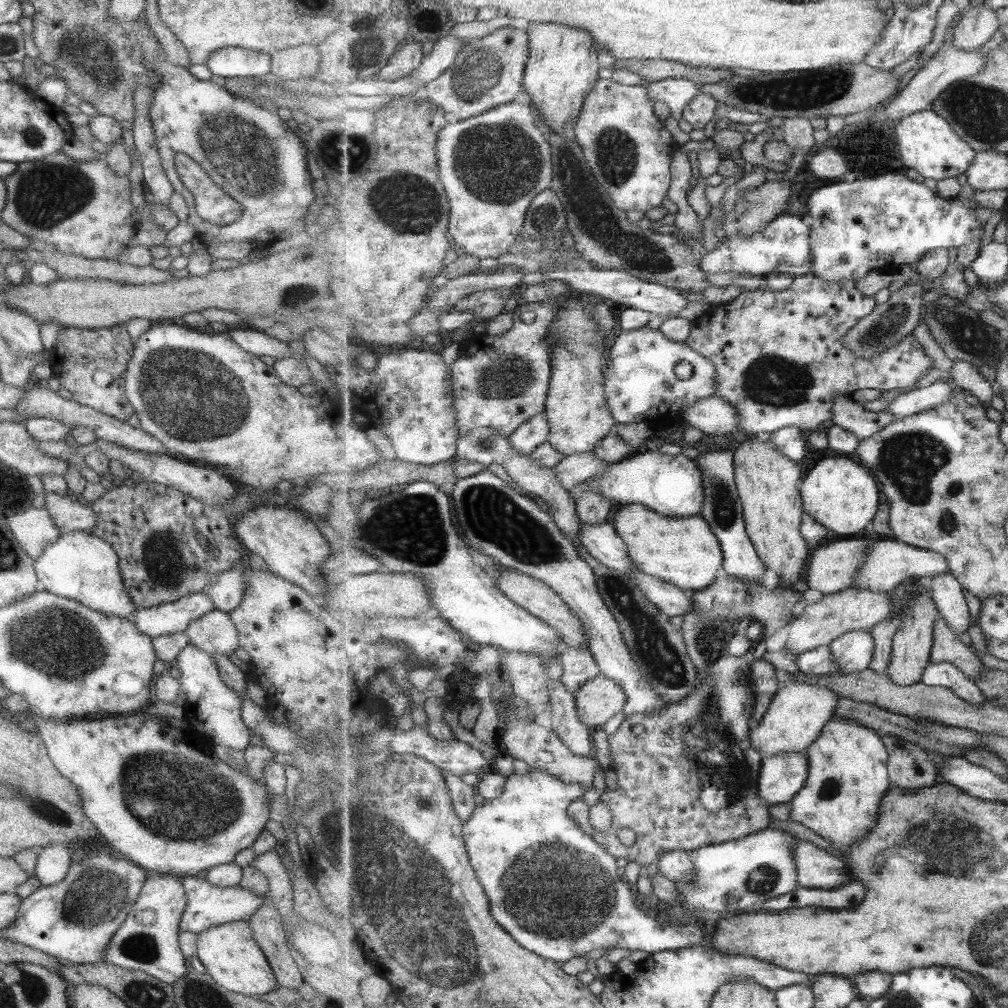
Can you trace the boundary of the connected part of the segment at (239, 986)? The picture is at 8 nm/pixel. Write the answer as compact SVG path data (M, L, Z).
M248 920L220 924L200 932L196 942L196 955L207 968L207 973L226 990L248 997L258 997L279 987L276 975L256 942Z

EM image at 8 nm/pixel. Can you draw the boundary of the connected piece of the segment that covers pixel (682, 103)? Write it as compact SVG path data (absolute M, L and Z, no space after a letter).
M666 78L654 82L649 86L650 96L654 101L663 101L670 108L671 115L680 120L680 126L686 133L690 133L694 126L683 118L685 108L698 94L702 94L700 83L686 78Z

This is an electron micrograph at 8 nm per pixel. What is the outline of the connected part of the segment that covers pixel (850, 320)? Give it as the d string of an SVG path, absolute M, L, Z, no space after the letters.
M811 272L797 276L788 290L745 290L734 302L714 306L705 316L693 322L694 328L687 343L710 357L714 366L718 367L716 395L732 401L732 405L740 411L740 431L767 437L790 426L815 430L833 418L836 396L852 396L865 389L891 391L910 388L912 391L919 380L935 368L934 358L926 354L924 346L913 333L898 347L878 357L861 357L850 349L846 344L850 330L858 327L878 306L875 298L858 288L857 282L827 282Z

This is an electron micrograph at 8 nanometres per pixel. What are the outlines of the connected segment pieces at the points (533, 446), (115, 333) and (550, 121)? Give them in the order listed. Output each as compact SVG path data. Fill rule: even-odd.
M542 412L518 427L518 430L510 436L510 442L520 454L528 456L548 442L551 434L552 426L548 420L548 412Z
M124 325L110 328L62 328L52 350L53 377L60 381L62 389L72 393L74 402L126 421L135 413L125 394L125 373L134 349L132 336Z
M532 22L528 29L531 57L526 68L525 92L531 95L533 105L544 118L546 124L543 127L552 126L552 130L562 131L568 122L580 118L586 99L600 82L600 50L603 50L603 46L594 38L592 32L560 22Z

